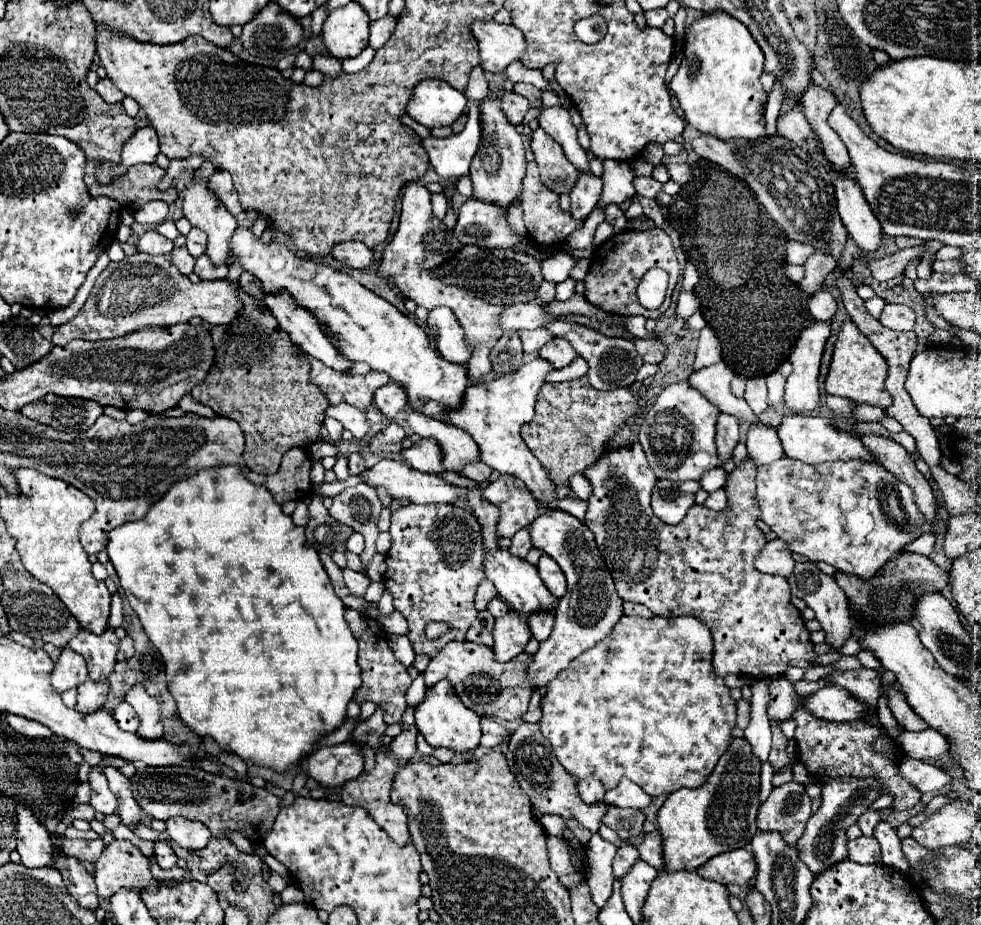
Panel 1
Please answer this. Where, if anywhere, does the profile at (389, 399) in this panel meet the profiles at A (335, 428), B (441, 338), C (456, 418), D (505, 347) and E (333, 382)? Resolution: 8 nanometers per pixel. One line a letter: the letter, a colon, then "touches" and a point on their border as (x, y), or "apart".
A: apart
B: apart
C: apart
D: apart
E: touches (377, 389)

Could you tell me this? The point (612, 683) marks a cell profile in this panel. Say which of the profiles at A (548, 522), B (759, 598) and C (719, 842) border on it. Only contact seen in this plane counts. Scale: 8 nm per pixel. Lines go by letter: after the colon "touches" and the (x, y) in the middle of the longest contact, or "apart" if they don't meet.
A: touches (585, 651)
B: touches (709, 634)
C: touches (707, 775)

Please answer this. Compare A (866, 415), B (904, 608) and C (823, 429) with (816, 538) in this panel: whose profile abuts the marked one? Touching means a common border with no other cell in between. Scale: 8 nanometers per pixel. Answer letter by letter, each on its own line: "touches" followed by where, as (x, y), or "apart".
A: apart
B: touches (874, 574)
C: touches (826, 461)

